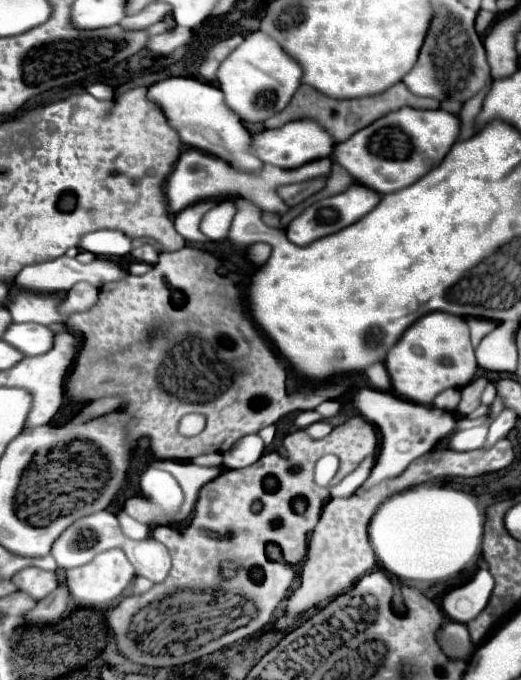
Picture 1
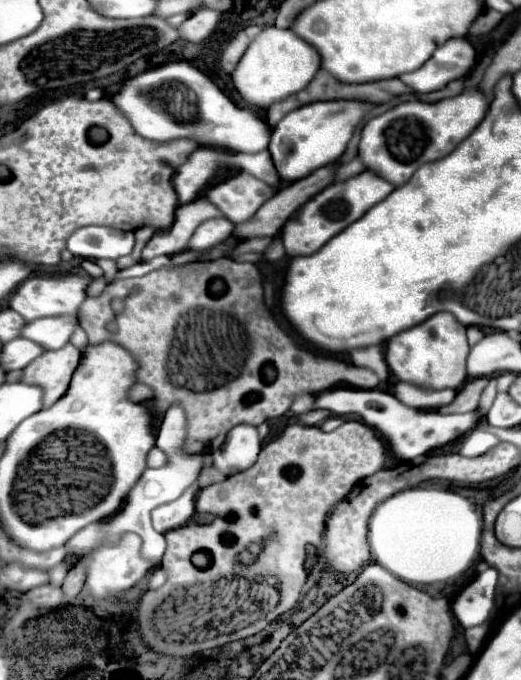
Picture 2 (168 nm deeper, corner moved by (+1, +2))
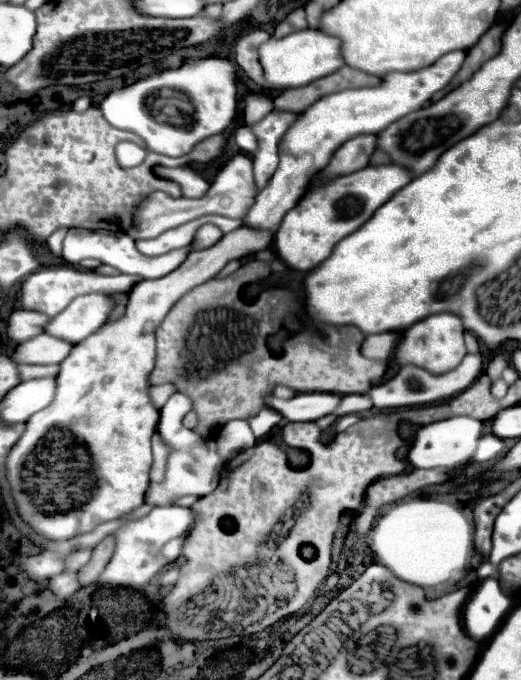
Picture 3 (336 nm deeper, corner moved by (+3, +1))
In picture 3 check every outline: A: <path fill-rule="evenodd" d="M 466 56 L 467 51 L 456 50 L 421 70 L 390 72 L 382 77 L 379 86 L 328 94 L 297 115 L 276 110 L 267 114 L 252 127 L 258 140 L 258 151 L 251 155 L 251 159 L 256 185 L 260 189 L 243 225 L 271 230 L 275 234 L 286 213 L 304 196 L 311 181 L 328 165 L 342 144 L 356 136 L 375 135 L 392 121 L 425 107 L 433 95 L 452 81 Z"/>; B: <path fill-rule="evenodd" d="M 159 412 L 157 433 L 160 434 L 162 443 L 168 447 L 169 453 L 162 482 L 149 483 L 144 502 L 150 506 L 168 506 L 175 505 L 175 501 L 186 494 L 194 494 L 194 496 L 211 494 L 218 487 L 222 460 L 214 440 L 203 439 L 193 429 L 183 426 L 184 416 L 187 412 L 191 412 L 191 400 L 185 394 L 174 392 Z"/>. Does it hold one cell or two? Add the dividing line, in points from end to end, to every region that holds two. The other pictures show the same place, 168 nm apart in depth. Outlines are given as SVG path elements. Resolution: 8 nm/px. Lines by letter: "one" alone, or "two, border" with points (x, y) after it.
A: two, border (297, 115), (279, 139), (278, 161), (275, 170), (260, 188)
B: one

